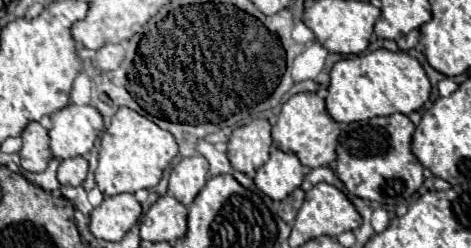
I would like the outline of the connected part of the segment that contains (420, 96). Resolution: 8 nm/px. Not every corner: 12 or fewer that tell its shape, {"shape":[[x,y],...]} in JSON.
{"shape":[[374,50],[330,72],[336,122],[422,110],[432,84],[406,52]]}

